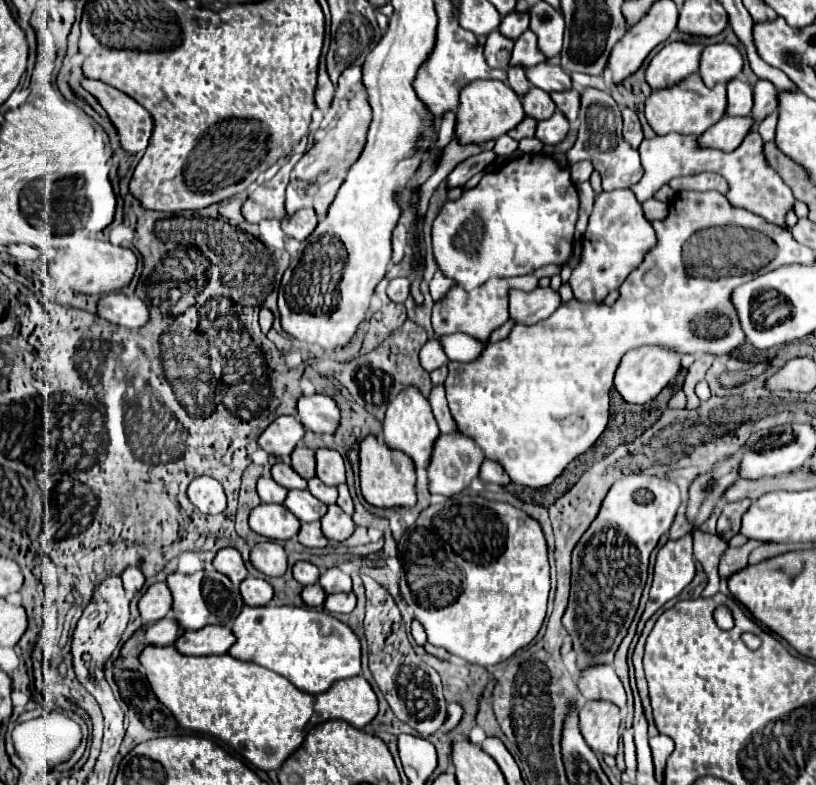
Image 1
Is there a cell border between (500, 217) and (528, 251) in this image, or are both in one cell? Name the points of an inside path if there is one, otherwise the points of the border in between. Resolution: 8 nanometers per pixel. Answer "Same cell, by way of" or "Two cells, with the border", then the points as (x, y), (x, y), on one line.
Same cell, by way of (512, 223), (517, 238)

